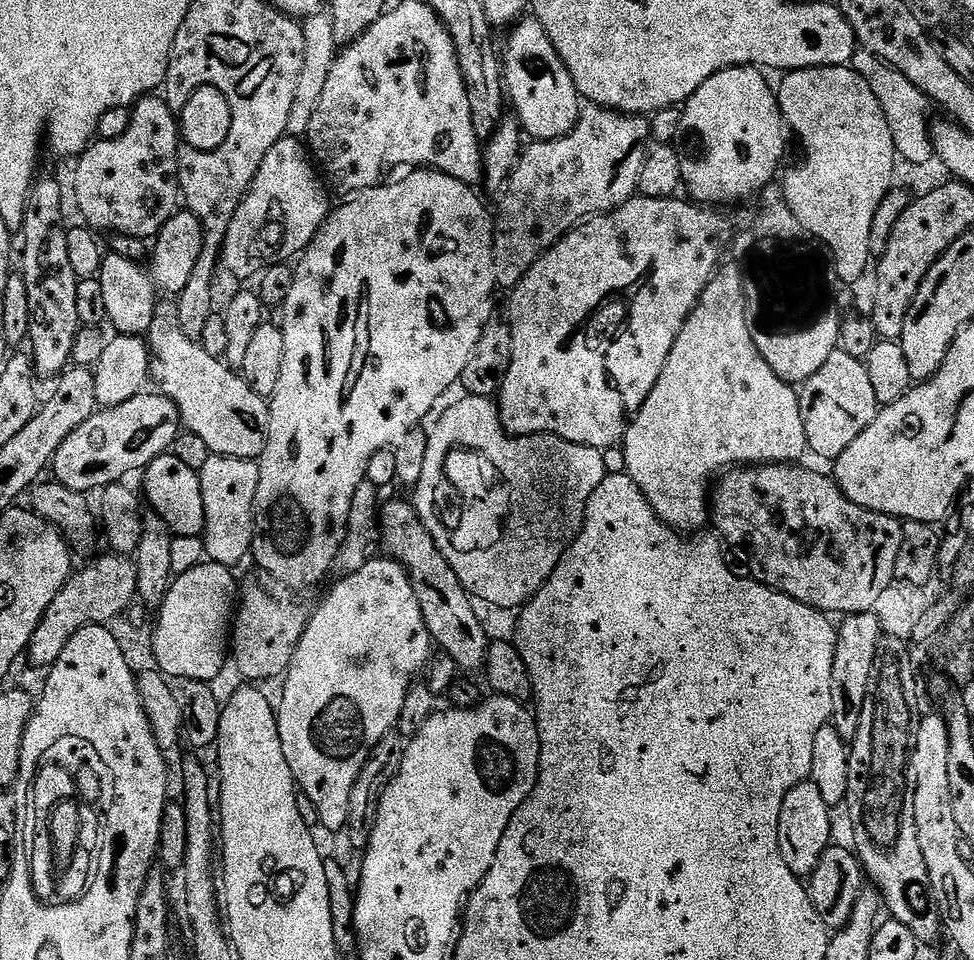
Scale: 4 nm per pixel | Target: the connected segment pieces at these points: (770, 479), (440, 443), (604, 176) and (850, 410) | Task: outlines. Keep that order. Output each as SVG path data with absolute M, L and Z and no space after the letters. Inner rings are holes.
M796 462L733 467L715 485L710 496L710 520L713 525L716 523L715 531L734 547L744 548L749 566L756 571L753 572L755 579L767 588L784 592L820 612L840 612L841 617L873 611L878 598L896 580L903 523L895 516L867 512L862 506L850 502L831 475L823 476L820 472L800 467L804 466Z
M461 395L461 400L457 404L452 404L440 416L440 421L428 432L428 449L426 450L426 462L422 469L420 481L414 485L416 500L414 507L416 513L420 515L421 522L426 526L426 530L434 538L438 550L450 562L454 574L458 574L458 582L468 592L469 597L477 601L485 600L488 604L493 604L496 608L516 608L523 609L524 605L535 596L536 592L550 578L550 574L560 564L560 559L564 557L564 551L573 544L584 529L584 515L586 506L598 490L598 486L608 475L606 462L601 449L582 446L578 442L566 442L566 438L561 436L549 436L547 432L538 432L534 436L510 436L502 426L500 421L500 409L495 399L486 396ZM460 444L468 444L470 450L462 450L460 454L454 454Z
M588 106L581 111L580 123L569 134L557 140L541 140L532 142L523 149L520 165L512 171L512 177L508 179L506 187L503 189L504 201L500 204L500 216L498 212L498 223L495 225L496 233L496 283L501 289L511 290L524 281L525 274L536 265L536 261L553 248L558 241L573 228L589 221L593 216L603 216L605 212L613 212L616 208L621 208L630 199L637 195L639 186L639 175L642 174L643 166L650 153L650 141L652 140L652 125L643 115L629 114L627 112L614 112L611 108L599 106Z
M843 350L830 354L826 366L814 374L799 389L800 417L806 426L806 438L811 455L835 462L840 455L874 422L881 405L876 401L874 385L870 383L867 363Z

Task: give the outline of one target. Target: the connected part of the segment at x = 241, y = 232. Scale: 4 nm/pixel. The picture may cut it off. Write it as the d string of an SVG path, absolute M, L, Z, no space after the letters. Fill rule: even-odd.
M285 135L268 151L224 239L223 251L228 252L226 268L231 275L256 278L265 268L303 253L330 215L330 207L324 201L325 181L322 176L320 181L319 175L309 149L297 137Z

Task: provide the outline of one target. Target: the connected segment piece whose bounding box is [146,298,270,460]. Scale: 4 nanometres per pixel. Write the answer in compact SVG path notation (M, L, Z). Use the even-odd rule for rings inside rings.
M164 298L159 301L154 310L154 318L150 322L146 333L147 343L150 345L150 368L154 373L154 380L160 383L159 391L168 399L172 399L175 406L180 411L180 423L185 429L194 434L198 434L198 438L202 438L202 442L206 442L206 446L212 453L217 456L233 456L234 458L242 458L243 460L256 460L264 453L264 447L268 441L268 410L269 401L265 397L256 393L244 380L243 375L239 371L233 370L221 357L212 357L203 349L200 342L192 340L186 334L186 330L182 330L182 322L180 321L180 305L175 299Z

